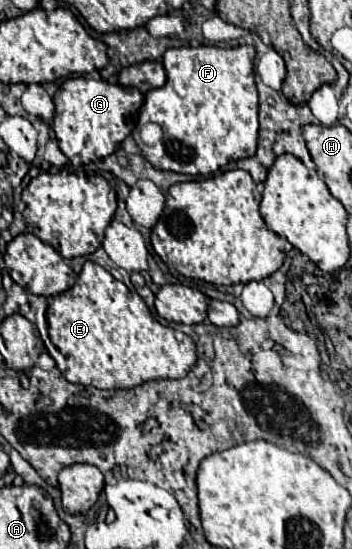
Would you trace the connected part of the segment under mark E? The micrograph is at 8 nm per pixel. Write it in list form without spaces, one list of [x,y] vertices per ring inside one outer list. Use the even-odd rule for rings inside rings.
[[[87,260],[77,282],[53,298],[47,308],[49,338],[67,358],[65,378],[103,390],[133,388],[163,378],[185,378],[197,364],[193,338],[161,326],[145,300],[115,280],[97,262]]]

